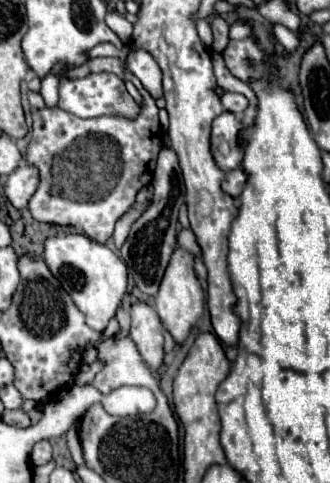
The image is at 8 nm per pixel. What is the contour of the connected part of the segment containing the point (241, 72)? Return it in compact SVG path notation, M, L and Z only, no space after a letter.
M230 40L228 48L224 50L224 62L232 75L242 80L258 80L264 73L264 52L262 48L252 40Z

